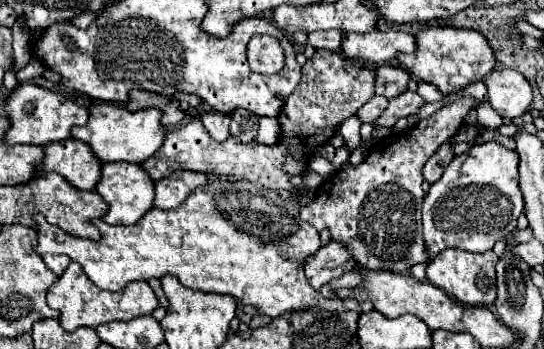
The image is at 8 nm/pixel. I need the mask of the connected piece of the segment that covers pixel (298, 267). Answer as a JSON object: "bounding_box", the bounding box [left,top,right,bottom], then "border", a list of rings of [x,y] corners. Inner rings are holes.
{"bounding_box":[34,175,372,317],"border":[[[208,175],[208,185],[196,189],[180,209],[150,209],[142,215],[142,219],[130,227],[124,225],[108,225],[102,219],[92,221],[98,229],[102,239],[92,241],[84,237],[76,237],[70,233],[60,231],[60,227],[54,227],[46,223],[42,215],[34,215],[34,229],[38,233],[38,247],[36,253],[46,255],[68,255],[72,261],[80,263],[88,279],[108,291],[120,291],[130,281],[138,279],[150,279],[150,277],[164,277],[174,275],[180,279],[184,287],[206,291],[206,293],[228,293],[234,299],[256,305],[264,315],[278,317],[288,311],[300,311],[300,309],[326,309],[326,311],[358,311],[364,313],[372,307],[368,303],[358,303],[354,299],[324,299],[320,291],[312,289],[306,275],[304,275],[304,259],[318,251],[320,247],[320,235],[318,231],[300,219],[298,215],[300,205],[294,201],[282,199],[276,191],[264,189],[250,181],[228,181],[220,179],[216,175]]]}

